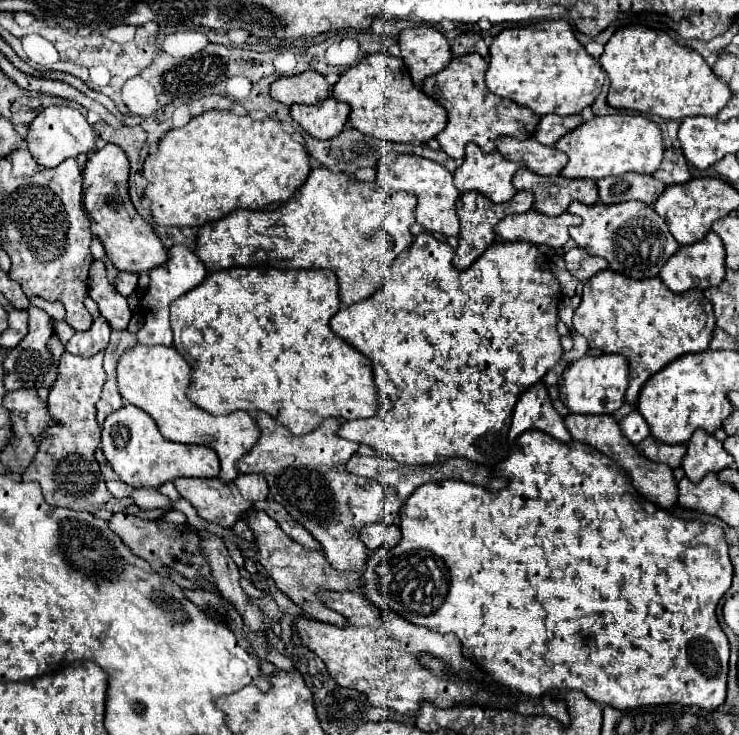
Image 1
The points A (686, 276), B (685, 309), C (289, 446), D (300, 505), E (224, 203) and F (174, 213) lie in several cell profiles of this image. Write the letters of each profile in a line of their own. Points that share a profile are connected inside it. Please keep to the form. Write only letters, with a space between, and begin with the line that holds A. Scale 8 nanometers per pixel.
A
B
C D
E F

